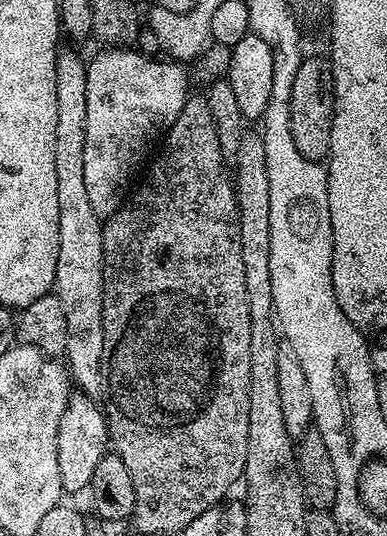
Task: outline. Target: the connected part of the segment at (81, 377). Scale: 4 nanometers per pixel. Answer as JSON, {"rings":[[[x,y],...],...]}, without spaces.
{"rings":[[[61,51],[56,57],[56,93],[58,94],[58,126],[54,126],[54,171],[58,178],[58,266],[54,295],[62,302],[66,314],[66,367],[75,385],[87,396],[99,397],[104,387],[104,331],[102,306],[104,305],[104,251],[102,218],[94,214],[90,197],[86,194],[86,74],[85,57],[76,52]]]}

